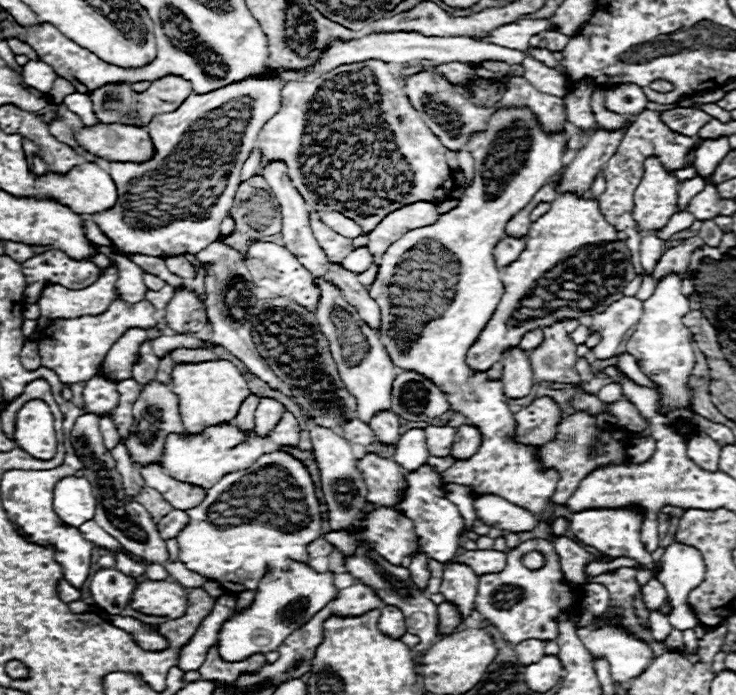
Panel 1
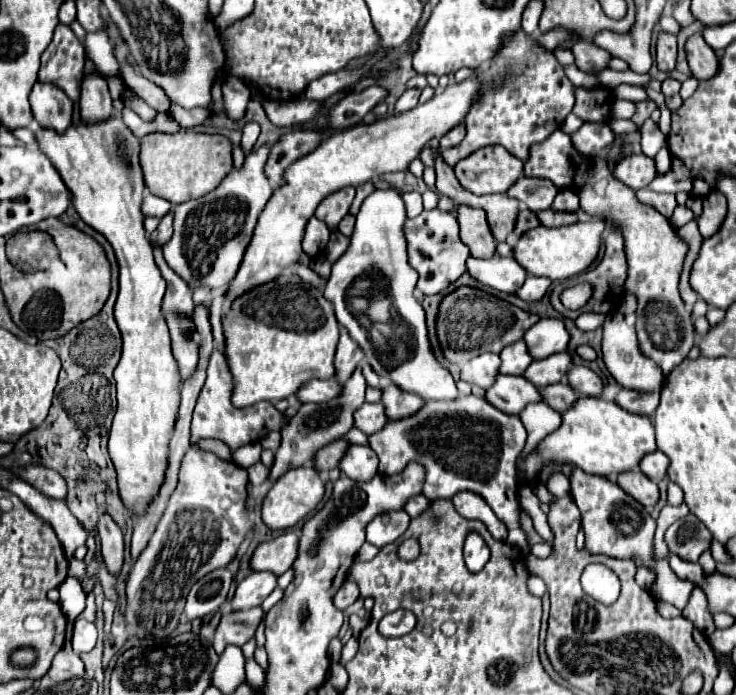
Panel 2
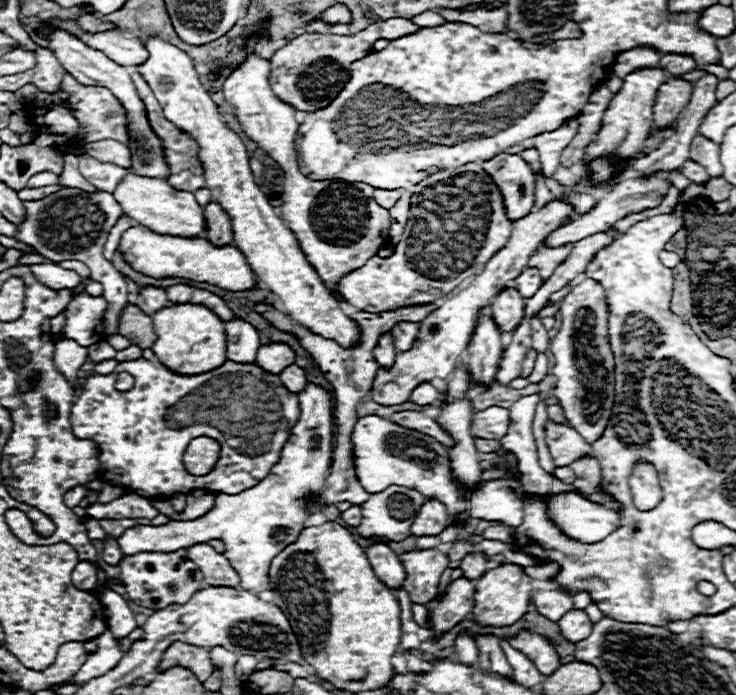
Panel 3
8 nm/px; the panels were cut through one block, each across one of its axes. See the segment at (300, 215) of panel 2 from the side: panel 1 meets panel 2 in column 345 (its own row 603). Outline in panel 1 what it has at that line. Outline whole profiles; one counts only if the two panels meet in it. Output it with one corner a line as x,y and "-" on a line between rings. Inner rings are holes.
146,580
138,584
130,606
142,614
182,618
188,606
188,592
178,582

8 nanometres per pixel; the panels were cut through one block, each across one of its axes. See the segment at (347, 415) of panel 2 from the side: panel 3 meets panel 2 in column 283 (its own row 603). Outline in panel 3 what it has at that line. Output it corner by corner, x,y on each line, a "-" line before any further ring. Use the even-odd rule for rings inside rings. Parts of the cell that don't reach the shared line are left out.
458,578
448,586
448,594
444,602
430,602
430,620
432,620
432,634
442,634
454,628
458,622
466,618
466,614
474,608
474,582
468,578

